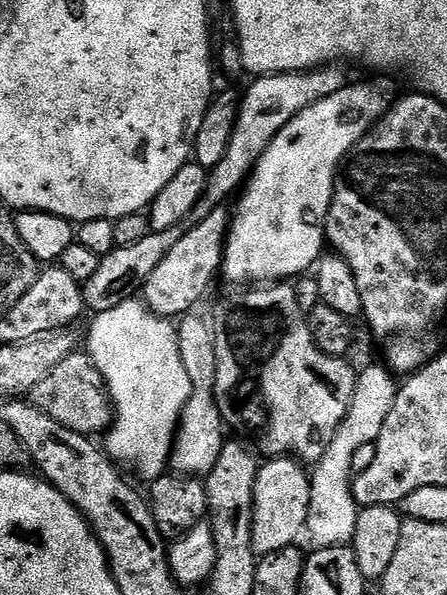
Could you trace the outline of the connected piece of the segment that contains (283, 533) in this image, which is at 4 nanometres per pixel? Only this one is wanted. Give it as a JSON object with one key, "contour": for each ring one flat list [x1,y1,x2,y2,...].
{"contour":[[290,456,272,458,260,465,253,496,253,548,256,555,277,552,277,548,292,545,295,537,304,533,310,499,311,479,296,459]]}

